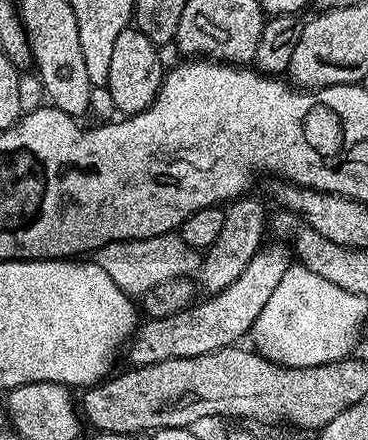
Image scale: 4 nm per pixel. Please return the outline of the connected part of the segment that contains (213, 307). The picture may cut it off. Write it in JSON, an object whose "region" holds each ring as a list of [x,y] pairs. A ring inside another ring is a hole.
{"region":[[[278,243],[271,247],[263,246],[256,257],[248,261],[244,273],[228,285],[228,289],[203,298],[203,303],[195,301],[180,313],[172,313],[172,317],[139,322],[124,351],[124,355],[130,358],[129,366],[143,367],[176,357],[200,357],[216,349],[233,347],[242,338],[245,340],[251,334],[253,323],[263,312],[268,297],[272,296],[285,271],[291,267],[292,255],[287,248],[286,251]]]}

